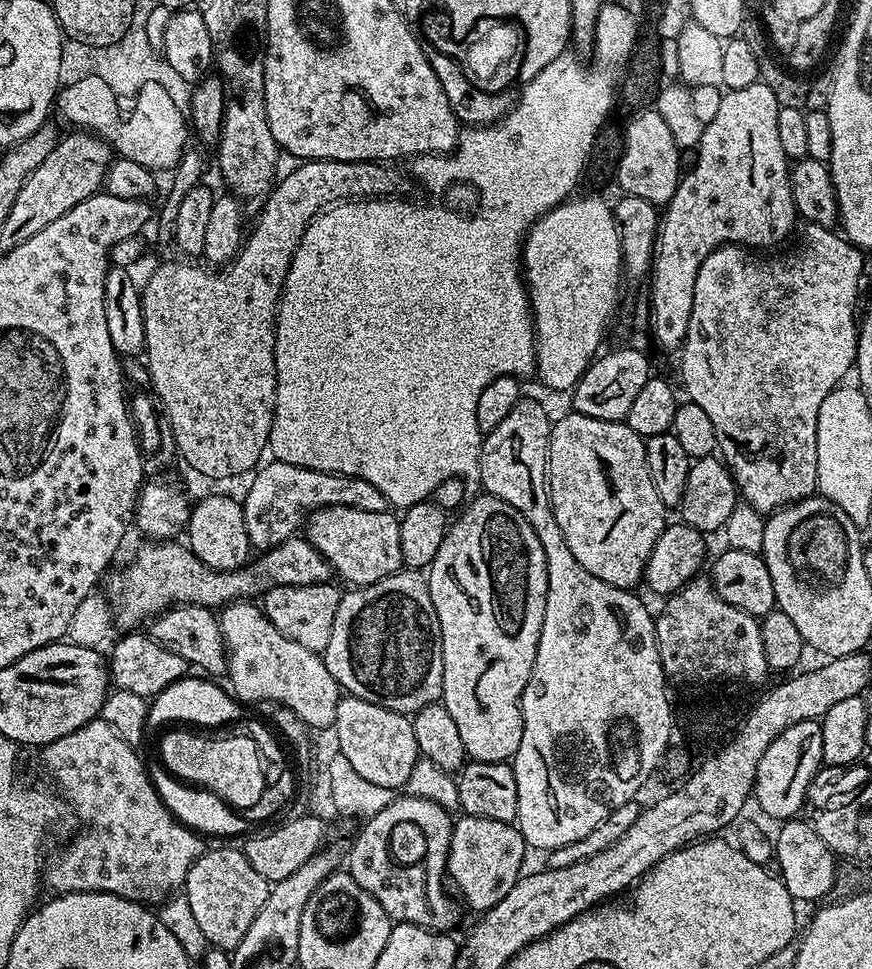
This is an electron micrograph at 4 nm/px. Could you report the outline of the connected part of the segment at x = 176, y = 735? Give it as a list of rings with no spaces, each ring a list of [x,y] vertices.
[[[188,731],[192,732],[168,732],[161,738],[159,763],[187,785],[206,786],[236,810],[253,806],[265,788],[262,762],[254,742],[243,734],[199,736],[199,731]]]

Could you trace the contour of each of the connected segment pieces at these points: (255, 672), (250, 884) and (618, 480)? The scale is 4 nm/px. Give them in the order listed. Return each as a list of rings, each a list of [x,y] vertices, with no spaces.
[[[256,602],[224,605],[219,613],[224,647],[227,649],[227,679],[232,679],[231,691],[241,701],[273,700],[273,705],[289,708],[309,729],[331,729],[336,723],[342,689],[326,670],[321,653],[298,646],[282,634]]]
[[[210,848],[202,852],[192,864],[182,892],[209,945],[231,952],[238,946],[242,935],[246,934],[250,923],[254,922],[255,915],[266,902],[269,887],[270,882],[250,866],[241,849]]]
[[[575,410],[569,411],[569,416],[564,416],[553,423],[550,442],[548,443],[548,495],[552,497],[552,513],[558,518],[558,526],[562,526],[562,534],[566,534],[566,546],[570,546],[570,554],[594,574],[594,578],[602,578],[602,582],[610,582],[610,586],[635,589],[644,578],[644,567],[648,565],[650,554],[654,550],[654,542],[663,534],[666,527],[666,509],[662,498],[658,498],[658,490],[654,490],[654,482],[650,479],[650,470],[646,466],[646,450],[644,449],[645,437],[634,434],[626,422],[619,420],[599,420],[590,418],[586,414]]]

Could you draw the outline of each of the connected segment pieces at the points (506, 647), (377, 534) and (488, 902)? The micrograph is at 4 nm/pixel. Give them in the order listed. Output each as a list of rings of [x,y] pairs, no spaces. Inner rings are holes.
[[[480,494],[480,497],[474,500],[449,523],[442,538],[442,546],[438,546],[438,554],[434,554],[434,562],[426,569],[426,579],[430,590],[430,602],[434,602],[434,614],[438,614],[438,626],[442,634],[442,690],[444,691],[442,703],[444,709],[450,714],[450,718],[454,718],[454,723],[458,726],[458,734],[462,737],[462,746],[466,746],[468,756],[472,760],[502,764],[511,761],[512,755],[518,750],[518,742],[522,742],[520,695],[530,678],[530,670],[534,666],[538,638],[542,630],[542,618],[546,614],[546,554],[542,554],[542,542],[538,542],[538,534],[530,530],[530,522],[526,522],[526,518],[522,518],[522,514],[514,510],[514,506],[502,502],[502,498],[494,498],[487,494]]]
[[[328,504],[307,517],[306,539],[318,554],[322,554],[322,558],[326,558],[333,573],[341,576],[348,586],[373,584],[404,568],[400,521],[392,515],[391,511],[371,512],[345,504]]]
[[[461,815],[459,819],[452,826],[446,876],[451,883],[452,880],[456,883],[455,891],[458,896],[460,891],[461,896],[459,899],[465,905],[468,903],[476,914],[483,914],[502,902],[502,898],[510,894],[510,886],[514,886],[520,879],[526,845],[515,823],[507,824],[494,818],[466,815]]]

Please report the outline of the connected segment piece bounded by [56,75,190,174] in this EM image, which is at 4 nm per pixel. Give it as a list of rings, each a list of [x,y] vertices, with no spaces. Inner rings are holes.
[[[96,75],[96,76],[86,76],[86,78],[83,78],[79,82],[76,82],[74,84],[70,84],[68,86],[63,87],[60,92],[57,93],[57,103],[56,103],[56,110],[57,113],[60,112],[61,116],[70,124],[71,127],[83,130],[83,131],[89,131],[93,135],[97,135],[102,137],[107,143],[109,144],[109,147],[112,148],[112,150],[121,158],[128,159],[132,162],[136,162],[136,164],[146,167],[152,170],[152,172],[156,174],[160,174],[163,170],[163,168],[167,168],[167,170],[172,170],[176,167],[176,165],[179,163],[179,161],[183,158],[184,153],[186,151],[186,145],[188,143],[188,136],[190,137],[190,128],[189,125],[186,123],[186,112],[184,109],[184,112],[182,109],[179,108],[181,106],[178,103],[178,100],[174,97],[172,97],[170,94],[167,93],[166,88],[163,84],[159,84],[158,82],[152,82],[145,84],[142,86],[139,90],[139,92],[136,93],[134,97],[134,110],[132,114],[129,116],[129,118],[124,118],[120,114],[120,106],[119,106],[119,99],[117,97],[117,94],[114,90],[114,88],[109,83],[107,77],[105,75]]]

